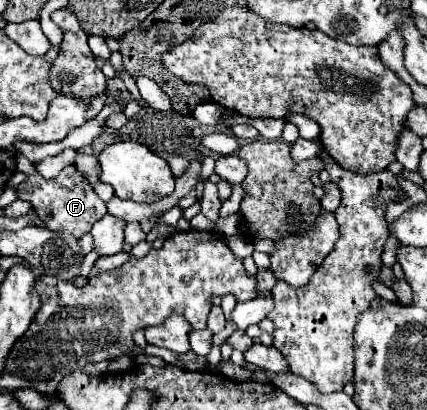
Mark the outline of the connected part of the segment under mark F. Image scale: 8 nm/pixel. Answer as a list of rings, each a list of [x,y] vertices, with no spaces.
[[[17,154],[17,170],[27,174],[27,178],[17,188],[17,198],[31,202],[43,224],[53,232],[67,232],[75,238],[81,238],[91,230],[91,226],[97,220],[101,220],[107,214],[105,204],[95,196],[95,192],[91,190],[91,186],[75,166],[67,166],[57,178],[45,180],[37,172],[33,162],[29,162],[23,154]]]

